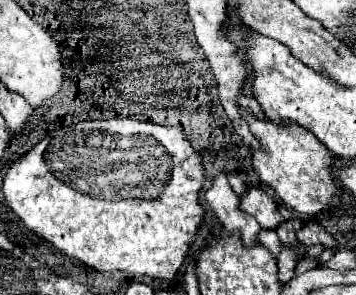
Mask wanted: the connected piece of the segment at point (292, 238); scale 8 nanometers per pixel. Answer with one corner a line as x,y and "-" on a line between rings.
294,218
294,220
286,220
286,222
282,222
280,226
278,226
278,236
280,236
280,240
284,242
284,244
296,244
296,230
300,228
300,222
302,220
298,220
298,218

